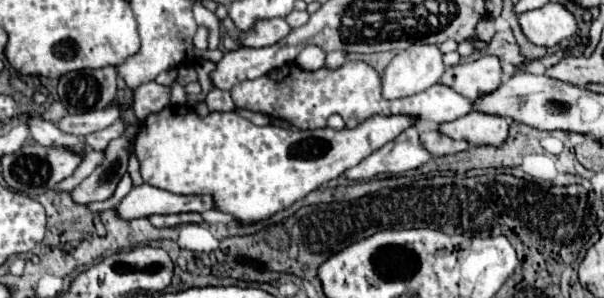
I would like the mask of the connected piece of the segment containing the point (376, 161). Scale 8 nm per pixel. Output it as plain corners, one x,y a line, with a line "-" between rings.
415,127
403,131
395,141
383,145
379,151
363,159
359,165
345,171
347,179
373,179
377,175
399,175
417,169
431,161
433,155
419,143

